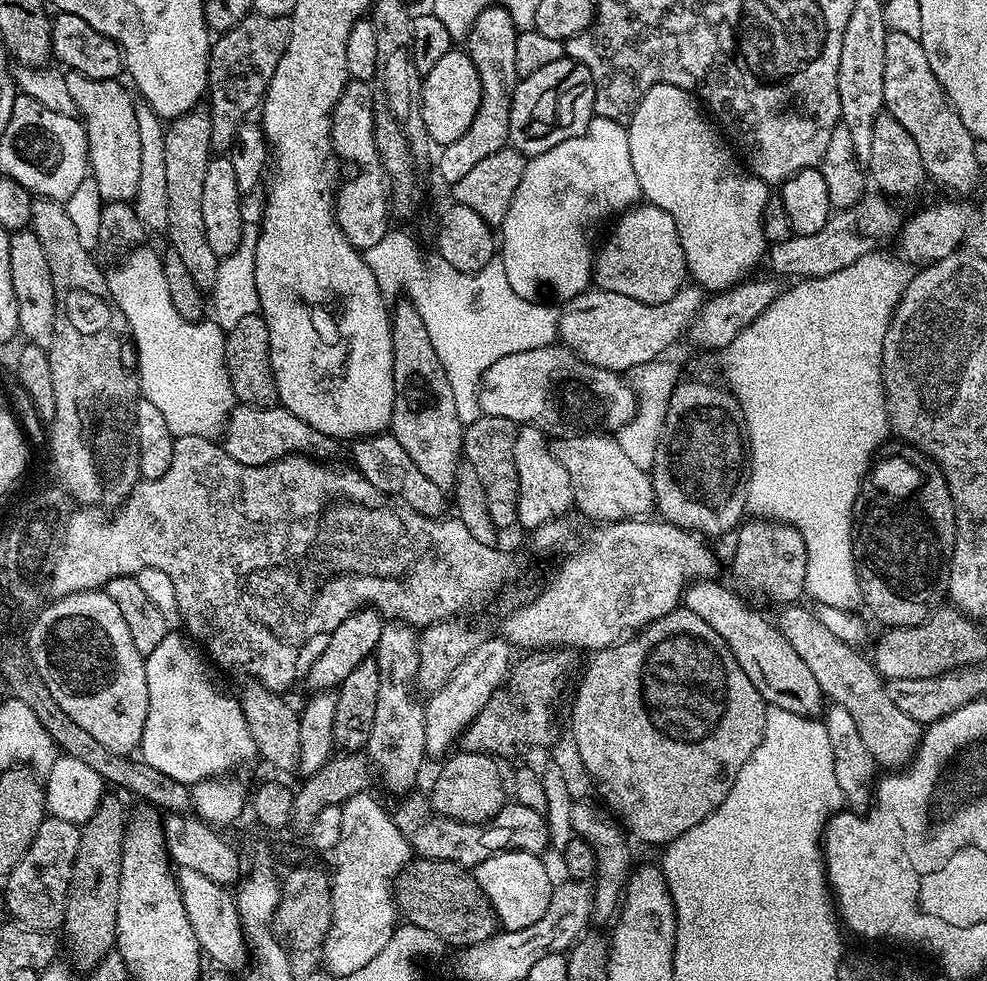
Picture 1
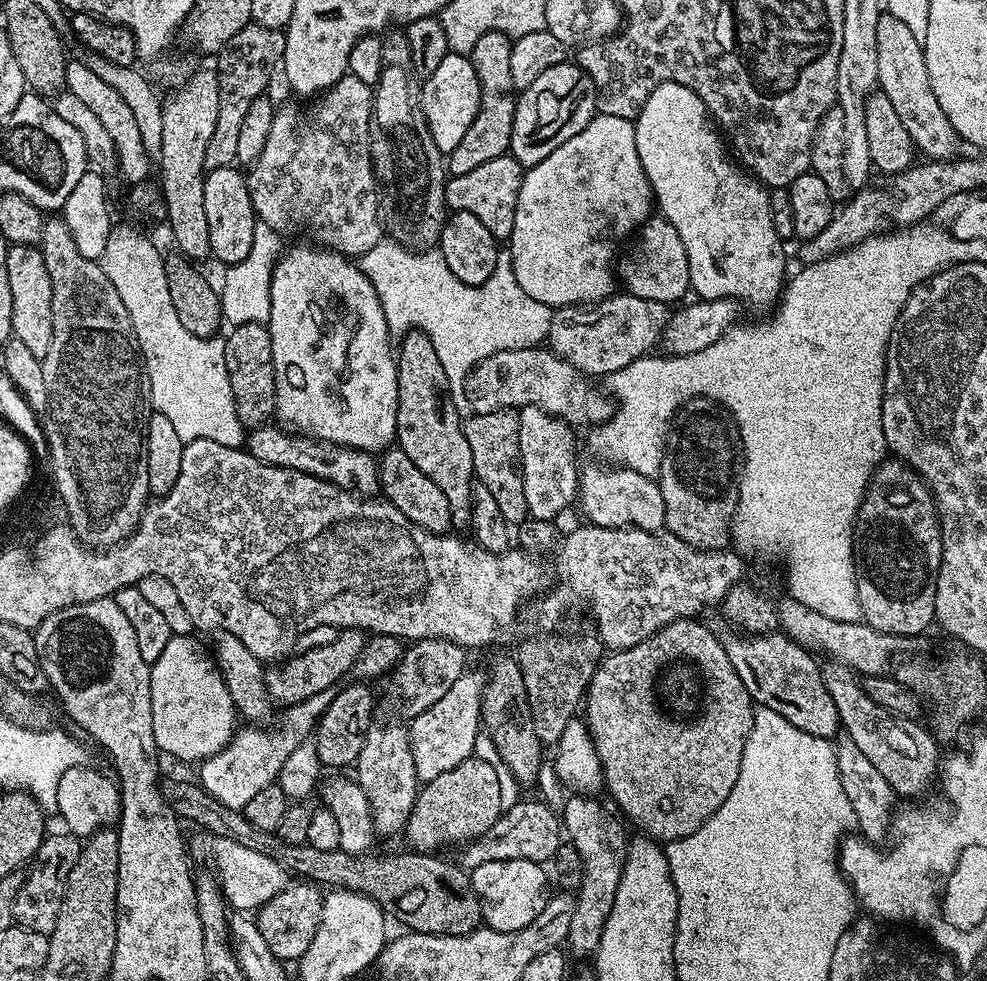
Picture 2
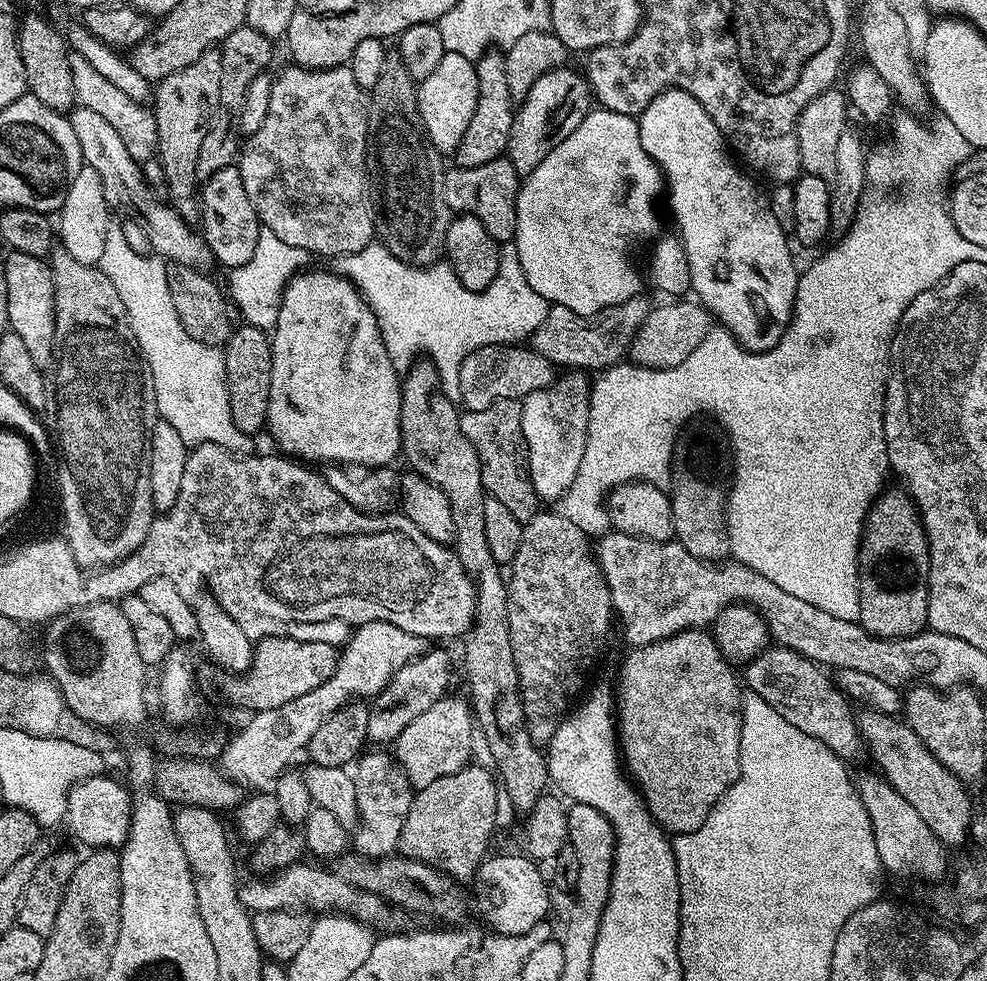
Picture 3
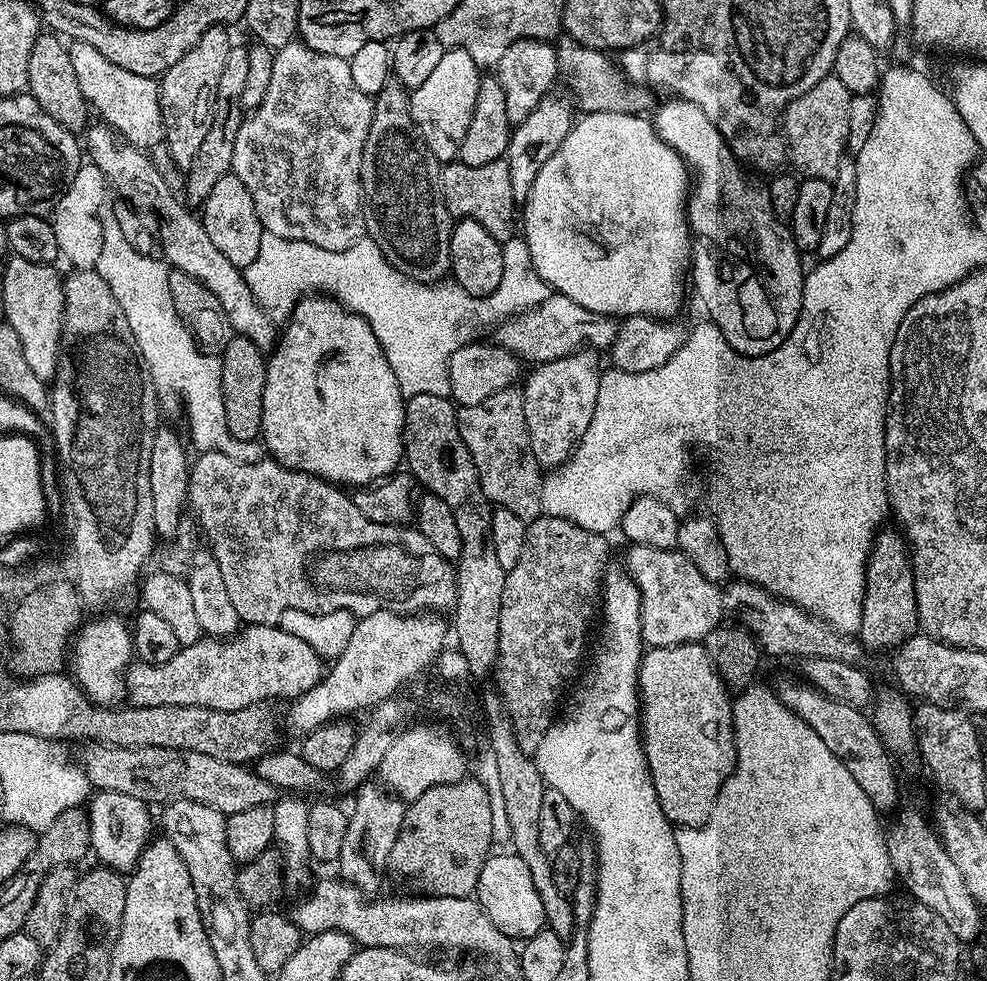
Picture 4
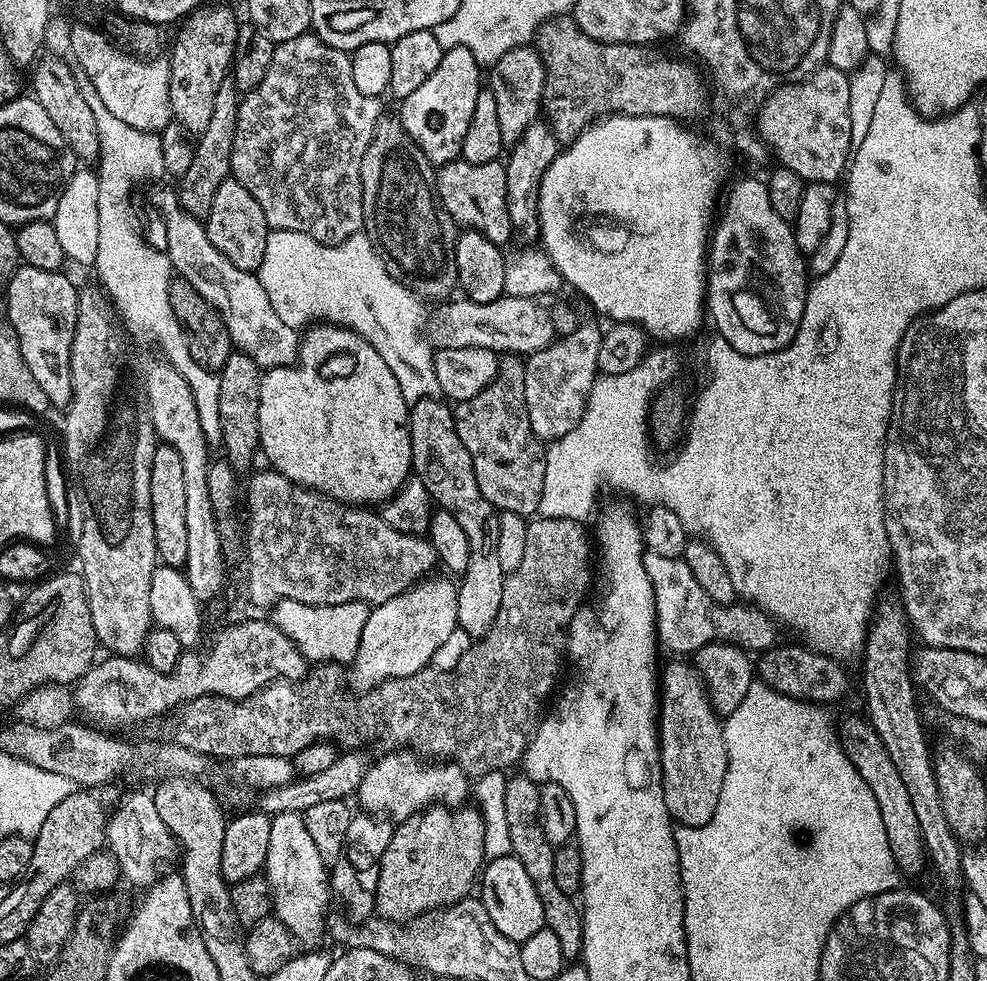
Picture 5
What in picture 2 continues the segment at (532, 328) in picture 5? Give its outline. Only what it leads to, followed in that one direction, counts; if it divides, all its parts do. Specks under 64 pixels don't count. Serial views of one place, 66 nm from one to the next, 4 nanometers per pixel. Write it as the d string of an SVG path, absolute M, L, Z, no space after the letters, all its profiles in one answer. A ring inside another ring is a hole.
M613 294L587 306L569 306L553 311L546 344L585 377L615 377L630 362L649 355L661 343L670 308L646 298Z

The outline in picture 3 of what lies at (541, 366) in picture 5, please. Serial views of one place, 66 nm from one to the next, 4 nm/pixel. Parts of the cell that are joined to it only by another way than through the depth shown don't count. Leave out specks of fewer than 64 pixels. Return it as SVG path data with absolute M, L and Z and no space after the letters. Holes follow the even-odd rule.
M568 370L564 377L553 379L552 385L542 390L534 390L526 394L520 401L522 406L522 438L528 451L528 473L537 497L541 501L559 501L566 494L578 474L578 466L582 466L582 454L586 450L586 434L588 433L588 380L583 371Z

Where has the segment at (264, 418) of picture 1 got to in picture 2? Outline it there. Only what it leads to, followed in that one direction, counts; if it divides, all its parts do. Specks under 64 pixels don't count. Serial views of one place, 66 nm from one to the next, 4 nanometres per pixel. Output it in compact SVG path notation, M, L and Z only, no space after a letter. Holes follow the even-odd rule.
M269 422L247 433L246 450L259 464L293 468L302 474L322 478L347 492L353 491L364 498L375 497L380 492L380 468L377 457L371 452L361 452L359 448L347 448L341 444L315 440L312 436L293 434L287 427Z

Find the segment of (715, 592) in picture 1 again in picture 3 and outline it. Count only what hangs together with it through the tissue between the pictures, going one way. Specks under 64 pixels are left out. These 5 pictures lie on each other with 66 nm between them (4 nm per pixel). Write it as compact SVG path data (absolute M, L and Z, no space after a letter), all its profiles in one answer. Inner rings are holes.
M769 646L743 669L742 680L747 691L758 694L758 698L774 706L790 726L798 726L802 734L810 734L810 738L822 742L822 746L829 748L841 760L856 760L860 752L862 756L865 746L856 724L857 713L821 665L789 648Z

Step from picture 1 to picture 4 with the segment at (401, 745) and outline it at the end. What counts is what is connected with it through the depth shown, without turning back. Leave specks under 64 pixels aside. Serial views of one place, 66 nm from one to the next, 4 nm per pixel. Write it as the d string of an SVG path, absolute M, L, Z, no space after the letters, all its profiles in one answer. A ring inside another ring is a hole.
M367 782L355 789L356 805L348 812L346 839L342 841L342 854L338 861L339 875L352 883L363 894L376 894L381 890L384 872L389 871L390 850L394 850L394 838L402 830L405 801L376 782Z

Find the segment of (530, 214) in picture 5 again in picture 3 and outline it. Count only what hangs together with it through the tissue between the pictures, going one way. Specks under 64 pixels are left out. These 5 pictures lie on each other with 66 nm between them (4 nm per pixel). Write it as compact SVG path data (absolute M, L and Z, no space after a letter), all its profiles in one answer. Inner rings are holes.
M561 66L553 72L542 74L542 78L530 86L527 96L519 101L515 109L516 117L510 126L506 159L514 166L516 173L522 178L532 173L538 162L542 162L542 158L546 158L546 154L550 154L550 150L562 142L562 138L570 138L570 134L578 130L593 104L592 89L581 73L579 76L578 73L571 72L568 66Z

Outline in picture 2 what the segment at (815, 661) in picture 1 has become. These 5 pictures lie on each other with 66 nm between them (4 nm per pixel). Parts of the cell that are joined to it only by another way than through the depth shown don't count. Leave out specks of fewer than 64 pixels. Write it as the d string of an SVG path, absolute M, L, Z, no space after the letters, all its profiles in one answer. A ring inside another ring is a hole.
M829 659L827 663L822 668L826 690L830 690L834 706L838 706L840 723L847 739L852 740L862 754L866 754L866 759L878 769L878 774L890 782L897 797L923 797L920 795L934 784L942 764L942 751L936 745L937 737L927 727L924 729L919 719L890 714L890 710L878 706L874 698L865 694L857 673L847 665L834 659Z

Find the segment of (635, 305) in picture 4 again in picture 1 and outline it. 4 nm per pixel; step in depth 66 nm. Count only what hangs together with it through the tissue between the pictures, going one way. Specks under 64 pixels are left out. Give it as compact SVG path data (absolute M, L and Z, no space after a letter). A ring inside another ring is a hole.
M593 115L583 134L531 157L525 163L514 198L510 198L510 210L506 210L506 218L498 226L498 259L504 263L510 290L518 298L537 302L567 302L589 291L594 280L594 244L592 248L588 231L607 216L627 212L641 196L638 174L634 174L634 162L630 162L628 129L619 120Z

